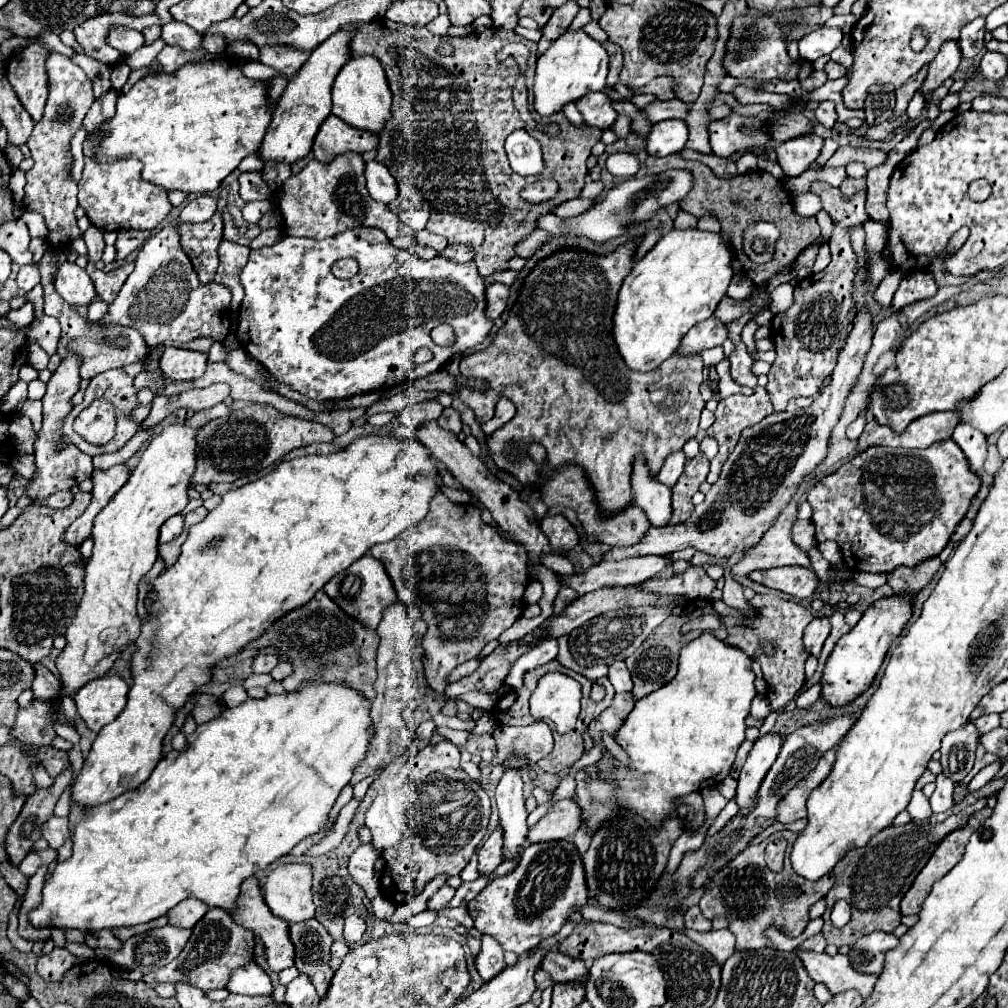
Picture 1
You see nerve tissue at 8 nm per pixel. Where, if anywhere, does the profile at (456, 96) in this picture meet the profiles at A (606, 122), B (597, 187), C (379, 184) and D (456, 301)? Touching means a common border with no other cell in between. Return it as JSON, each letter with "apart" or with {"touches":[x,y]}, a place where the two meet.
{"A":{"touches":[594,127]},"B":{"touches":[582,190]},"C":{"touches":[393,178]},"D":{"touches":[477,269]}}

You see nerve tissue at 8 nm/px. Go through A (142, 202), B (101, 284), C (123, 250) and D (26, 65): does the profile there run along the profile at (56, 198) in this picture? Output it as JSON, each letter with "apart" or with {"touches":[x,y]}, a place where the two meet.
{"A":{"touches":[87,112]},"B":"apart","C":"apart","D":{"touches":[47,88]}}

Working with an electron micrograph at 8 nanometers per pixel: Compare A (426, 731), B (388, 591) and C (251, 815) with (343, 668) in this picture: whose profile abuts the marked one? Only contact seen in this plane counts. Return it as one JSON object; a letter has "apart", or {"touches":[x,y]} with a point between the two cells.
{"A":"apart","B":{"touches":[346,614]},"C":{"touches":[333,682]}}

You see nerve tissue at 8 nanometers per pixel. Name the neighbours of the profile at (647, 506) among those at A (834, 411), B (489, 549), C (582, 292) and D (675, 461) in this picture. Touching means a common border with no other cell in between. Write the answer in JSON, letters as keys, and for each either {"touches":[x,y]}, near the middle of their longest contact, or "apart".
{"A":{"touches":[659,526]},"B":"apart","C":{"touches":[631,474]},"D":{"touches":[661,483]}}

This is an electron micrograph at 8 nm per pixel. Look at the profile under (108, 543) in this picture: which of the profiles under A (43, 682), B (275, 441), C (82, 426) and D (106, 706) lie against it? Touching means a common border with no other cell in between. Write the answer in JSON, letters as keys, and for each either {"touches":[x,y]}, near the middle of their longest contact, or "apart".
{"A":{"touches":[60,689]},"B":{"touches":[195,457]},"C":"apart","D":{"touches":[88,683]}}

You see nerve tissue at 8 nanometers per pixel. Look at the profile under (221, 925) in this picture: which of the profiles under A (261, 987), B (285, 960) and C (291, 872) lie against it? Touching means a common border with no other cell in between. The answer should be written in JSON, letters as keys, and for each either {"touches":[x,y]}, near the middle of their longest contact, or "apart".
{"A":{"touches":[236,967]},"B":{"touches":[241,925]},"C":"apart"}

